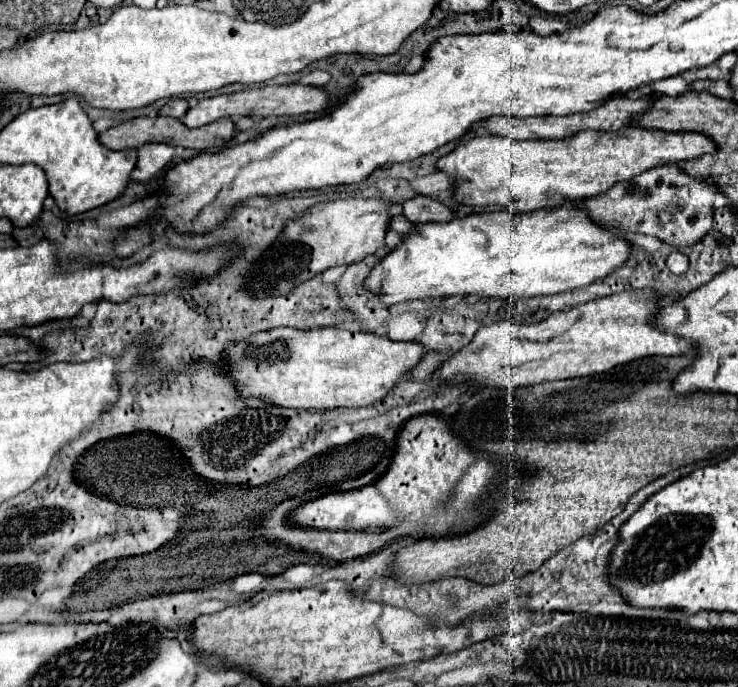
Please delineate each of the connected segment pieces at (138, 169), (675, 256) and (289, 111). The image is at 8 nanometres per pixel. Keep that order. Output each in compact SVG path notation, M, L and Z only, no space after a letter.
M143 144L137 148L137 164L131 172L131 180L149 182L167 170L167 164L175 156L175 148L169 144Z
M671 252L667 258L667 266L673 274L683 274L687 270L687 256L683 256L681 252Z
M291 84L291 86L263 86L253 90L243 90L235 94L221 94L213 98L203 98L195 108L189 108L183 124L187 128L199 128L205 124L211 124L225 116L253 116L253 118L265 118L265 116L299 116L299 114L317 114L327 108L329 96L315 86L305 84Z

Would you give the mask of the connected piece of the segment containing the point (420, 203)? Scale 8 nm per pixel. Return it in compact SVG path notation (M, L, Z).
M415 196L407 202L403 202L403 216L413 222L445 222L451 220L453 214L447 206L443 206L441 202L427 198L427 196Z

